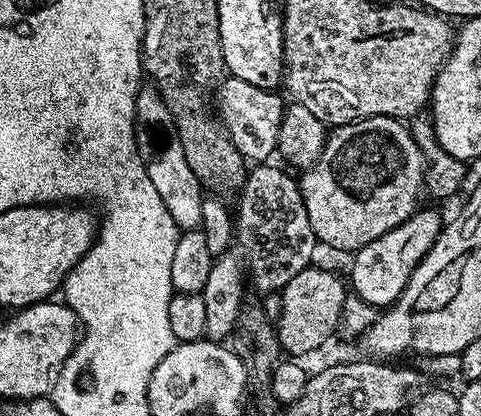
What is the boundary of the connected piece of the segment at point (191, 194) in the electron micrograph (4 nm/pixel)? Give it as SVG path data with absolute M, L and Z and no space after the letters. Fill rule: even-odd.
M153 84L143 85L139 89L134 105L134 121L139 155L152 185L155 186L156 192L160 192L160 200L164 200L164 206L168 208L168 212L172 212L172 220L176 220L179 231L199 229L202 224L201 204L204 199L204 187L199 182L196 172L188 168L188 160L184 160L184 144L180 144L178 139L172 112Z

